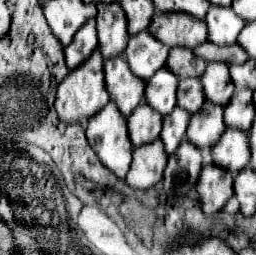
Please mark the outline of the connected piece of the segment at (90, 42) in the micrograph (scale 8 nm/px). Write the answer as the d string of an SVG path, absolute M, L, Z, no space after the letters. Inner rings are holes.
M91 19L75 33L73 41L65 47L67 67L77 69L91 57L95 47L97 47L97 29L95 29L95 19Z

